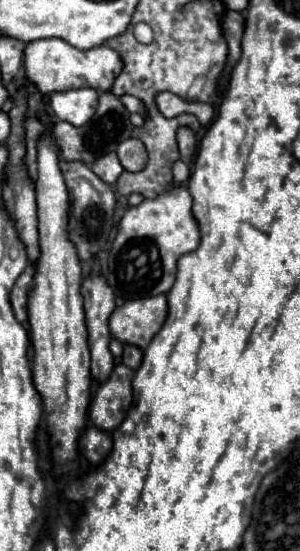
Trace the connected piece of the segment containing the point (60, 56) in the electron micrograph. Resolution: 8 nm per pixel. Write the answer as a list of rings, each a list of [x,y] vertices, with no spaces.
[[[39,39],[31,41],[25,47],[25,73],[27,79],[43,93],[51,95],[57,91],[69,91],[77,87],[93,87],[97,91],[111,91],[113,79],[121,73],[121,55],[113,51],[109,45],[101,45],[95,49],[81,51],[63,39]]]

